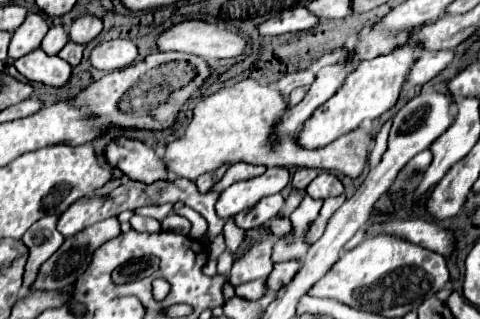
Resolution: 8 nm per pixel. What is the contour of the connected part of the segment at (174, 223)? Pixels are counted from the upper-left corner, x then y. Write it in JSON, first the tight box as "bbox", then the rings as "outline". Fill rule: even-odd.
{"bbox":[162,214,190,236],"outline":[[[170,214],[170,216],[164,218],[164,222],[162,222],[162,230],[174,230],[174,232],[180,232],[180,234],[186,236],[190,232],[190,222],[188,222],[186,218],[180,218],[180,216]]]}

